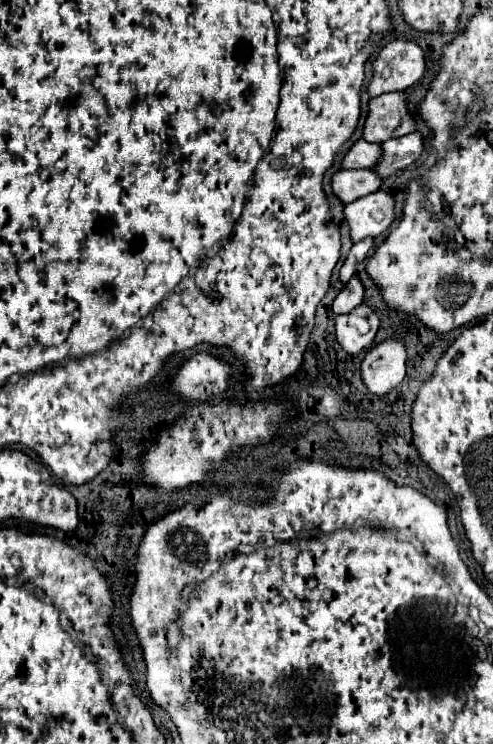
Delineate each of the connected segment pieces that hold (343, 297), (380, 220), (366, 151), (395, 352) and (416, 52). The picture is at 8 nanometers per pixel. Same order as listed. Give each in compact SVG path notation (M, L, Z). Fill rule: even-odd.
M352 276L350 282L344 286L344 290L336 296L334 304L332 304L332 312L338 316L338 314L350 314L356 306L362 304L362 298L364 298L364 288L362 288L362 282Z
M376 190L344 206L344 220L350 226L352 242L380 236L394 220L394 200L390 194Z
M366 140L354 142L354 146L344 154L342 168L372 168L380 158L380 144L370 144Z
M384 340L368 350L362 362L362 382L376 394L392 392L406 376L406 350L396 340Z
M392 40L372 62L372 80L368 96L376 98L388 92L400 92L420 80L424 74L424 52L416 42Z

